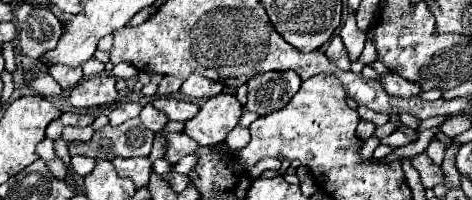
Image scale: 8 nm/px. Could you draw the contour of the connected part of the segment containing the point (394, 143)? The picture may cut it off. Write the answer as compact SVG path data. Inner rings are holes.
M395 131L394 133L390 134L387 137L381 138L381 144L387 144L392 147L401 147L410 143L413 143L417 141L418 134L412 137L408 137L405 134L402 134L402 132Z

